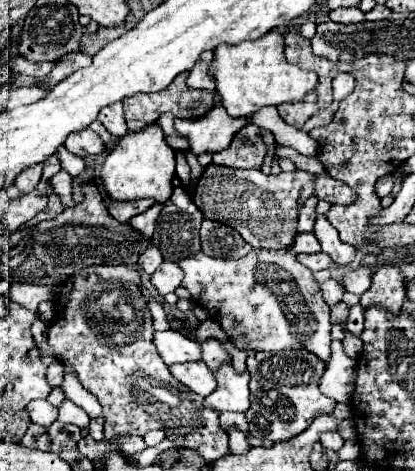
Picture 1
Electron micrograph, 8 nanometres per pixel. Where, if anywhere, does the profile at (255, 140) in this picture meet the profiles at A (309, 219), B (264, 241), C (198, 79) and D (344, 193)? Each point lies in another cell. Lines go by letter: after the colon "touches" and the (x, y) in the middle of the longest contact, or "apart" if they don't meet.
A: apart
B: touches (236, 168)
C: apart
D: apart

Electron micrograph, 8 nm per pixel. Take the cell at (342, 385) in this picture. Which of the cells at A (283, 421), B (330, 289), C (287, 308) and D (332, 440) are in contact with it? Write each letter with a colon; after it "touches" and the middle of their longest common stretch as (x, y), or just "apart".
A: touches (321, 390)
B: apart
C: touches (330, 353)
D: apart

